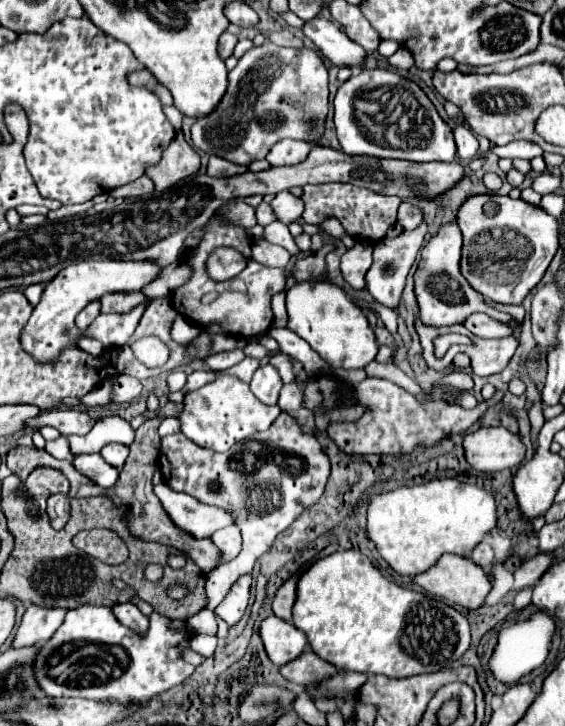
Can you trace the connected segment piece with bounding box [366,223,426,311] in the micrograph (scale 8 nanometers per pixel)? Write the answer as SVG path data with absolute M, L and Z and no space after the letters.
M422 223L416 231L406 231L394 239L384 239L374 245L374 263L366 273L366 291L374 297L376 303L392 311L398 311L400 297L406 285L406 275L424 243L424 235L426 235L426 223Z

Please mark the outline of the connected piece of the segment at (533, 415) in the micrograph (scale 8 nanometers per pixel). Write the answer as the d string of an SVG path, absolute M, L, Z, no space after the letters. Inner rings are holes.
M534 401L534 403L530 405L530 409L528 409L528 417L530 417L530 425L532 425L532 439L536 439L538 429L540 429L542 423L544 423L542 411L544 411L544 403L542 403L542 401Z

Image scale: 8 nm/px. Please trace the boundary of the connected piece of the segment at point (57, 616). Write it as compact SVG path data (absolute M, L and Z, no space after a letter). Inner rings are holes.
M30 605L22 615L12 647L22 649L48 641L48 637L52 637L52 633L60 627L64 613L66 609L44 609L44 607Z

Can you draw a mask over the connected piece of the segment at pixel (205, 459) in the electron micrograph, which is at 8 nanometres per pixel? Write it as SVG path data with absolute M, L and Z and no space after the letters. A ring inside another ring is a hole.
M280 413L270 429L262 433L260 441L264 451L272 451L276 457L244 457L246 441L232 445L224 453L216 453L194 445L182 433L162 439L160 471L166 485L174 491L198 497L206 505L226 509L242 533L242 551L238 559L206 574L206 608L211 610L216 609L240 575L252 573L256 559L270 549L276 535L284 531L308 505L314 505L320 499L330 475L330 461L322 453L316 437L312 433L304 433L288 413ZM270 485L276 485L276 489L268 491Z

